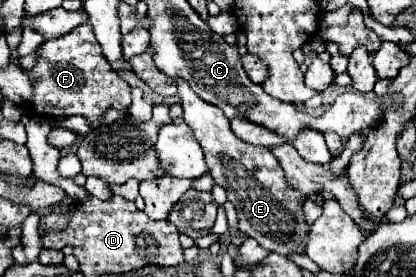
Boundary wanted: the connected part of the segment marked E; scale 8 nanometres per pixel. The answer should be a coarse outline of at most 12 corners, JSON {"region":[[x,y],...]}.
{"region":[[175,83],[239,231],[305,253],[305,195],[271,149],[241,141],[219,107]]}

